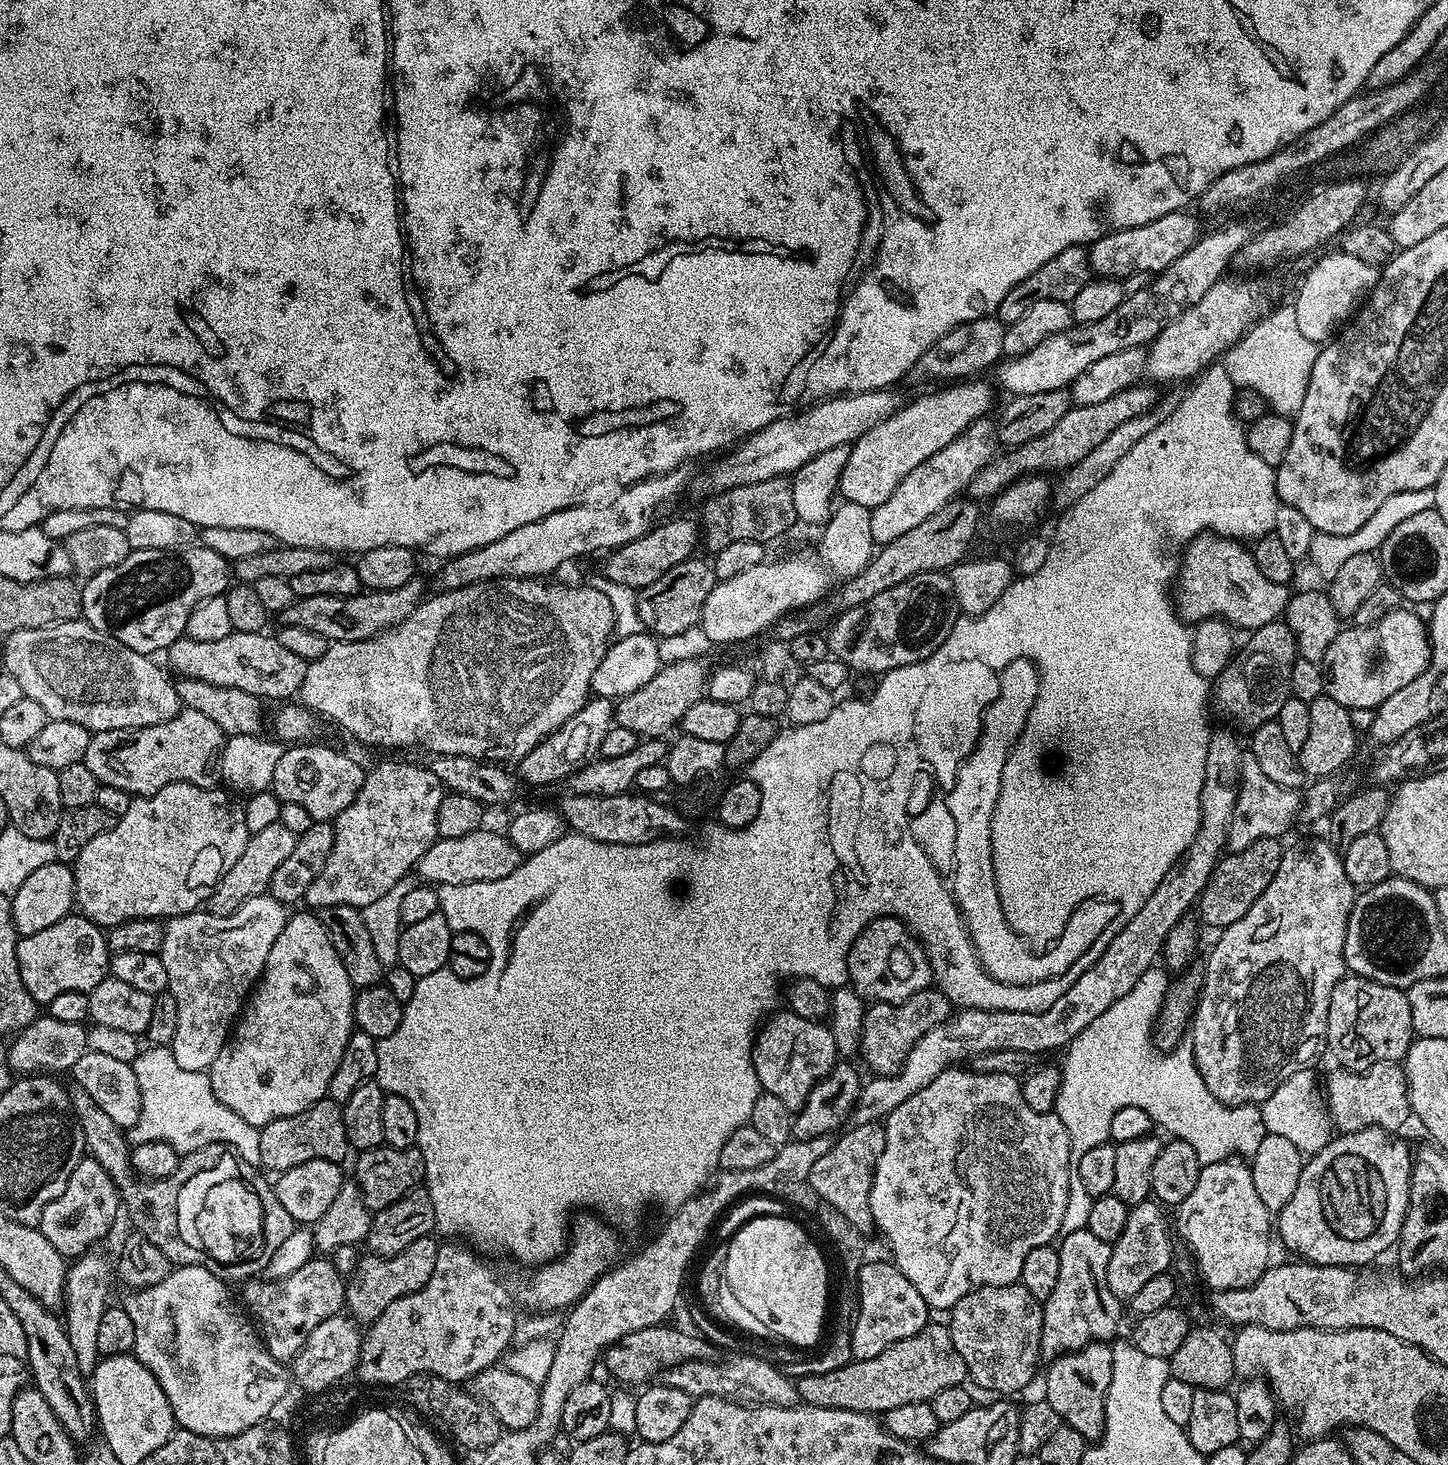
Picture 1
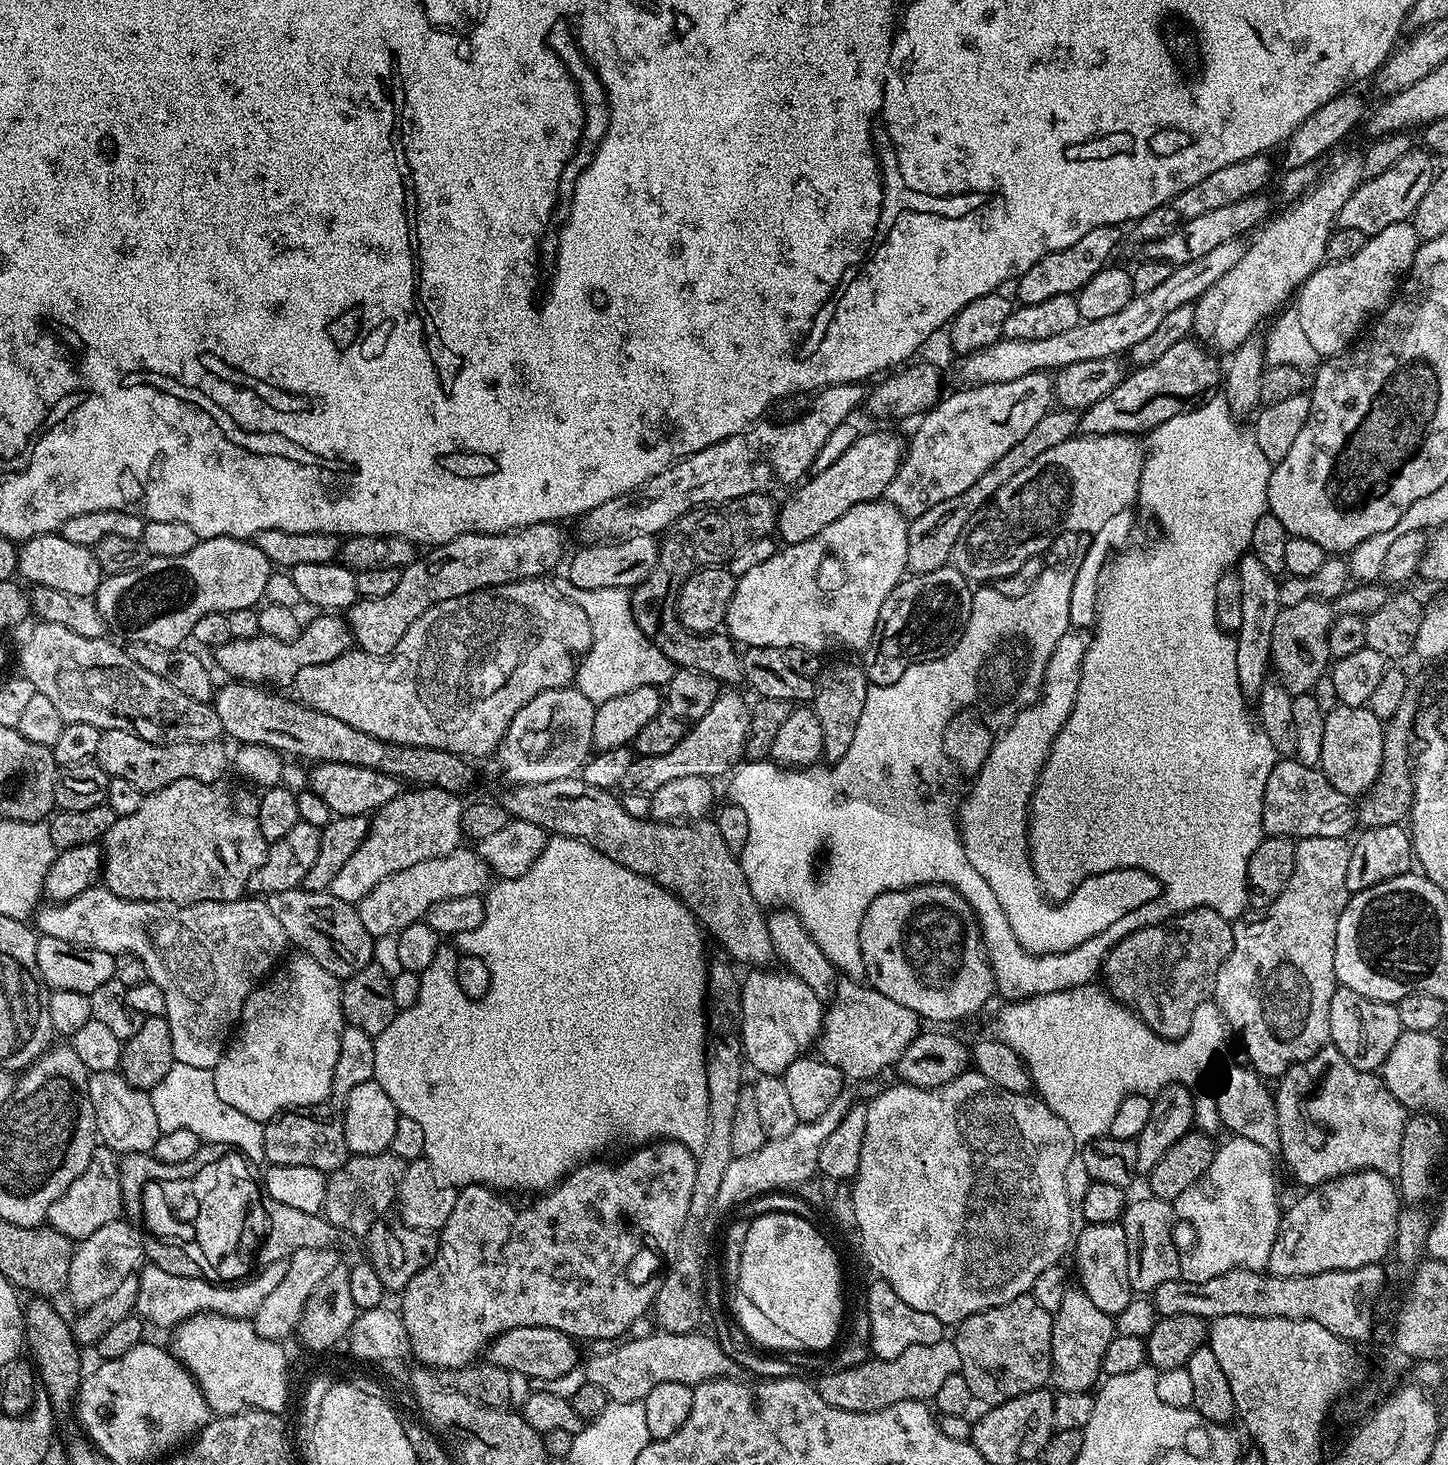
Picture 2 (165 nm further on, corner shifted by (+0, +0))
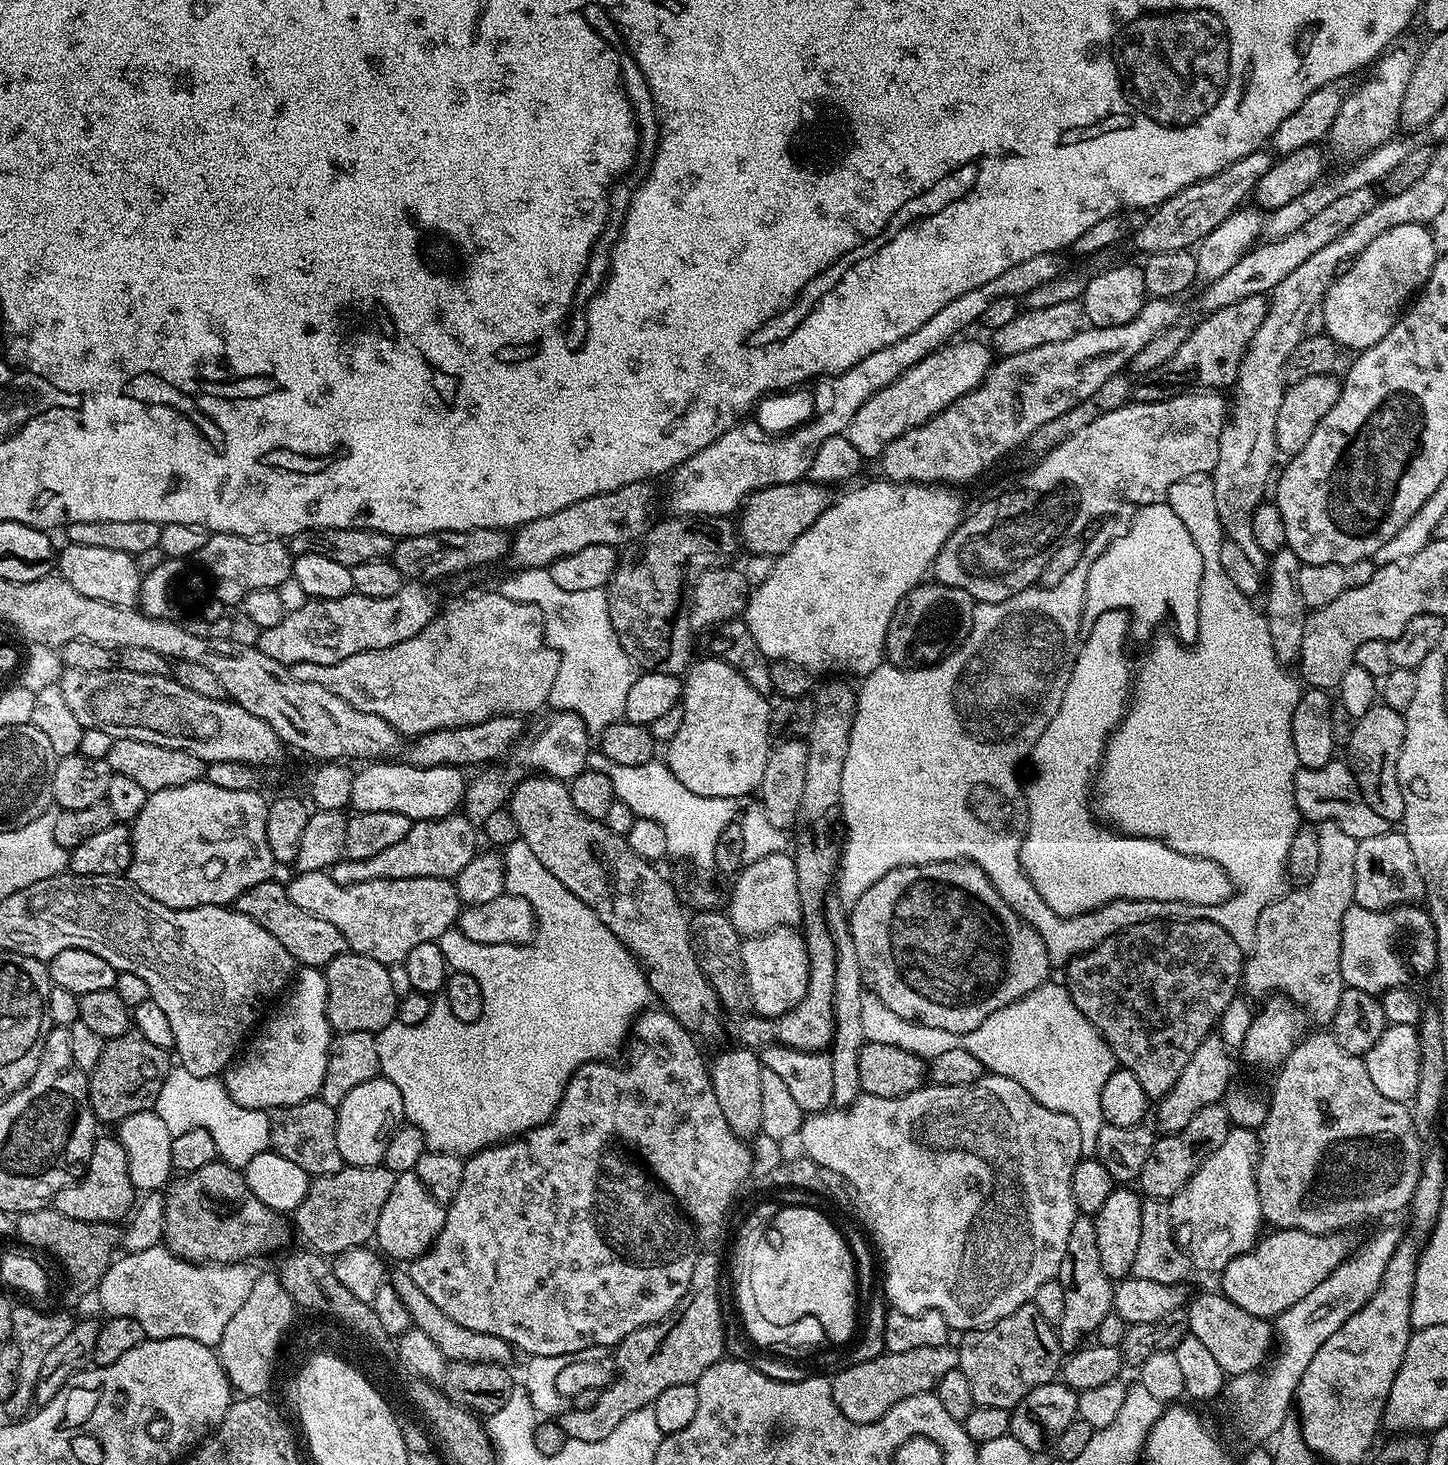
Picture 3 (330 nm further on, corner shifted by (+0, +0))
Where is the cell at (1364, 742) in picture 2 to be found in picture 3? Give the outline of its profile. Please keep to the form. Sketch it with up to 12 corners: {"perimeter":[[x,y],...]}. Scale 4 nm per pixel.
{"perimeter":[[1378,702],[1353,723],[1346,763],[1370,810],[1404,819],[1403,712]]}

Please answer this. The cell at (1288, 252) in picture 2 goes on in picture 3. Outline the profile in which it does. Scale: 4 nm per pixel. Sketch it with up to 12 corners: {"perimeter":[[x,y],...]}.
{"perimeter":[[1389,47],[1328,129],[1344,162],[1397,135],[1414,56]]}

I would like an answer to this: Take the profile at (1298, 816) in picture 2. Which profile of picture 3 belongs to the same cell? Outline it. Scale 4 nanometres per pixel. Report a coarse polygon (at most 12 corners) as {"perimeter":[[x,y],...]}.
{"perimeter":[[1340,758],[1301,768],[1305,821],[1334,820],[1356,841],[1390,828]]}

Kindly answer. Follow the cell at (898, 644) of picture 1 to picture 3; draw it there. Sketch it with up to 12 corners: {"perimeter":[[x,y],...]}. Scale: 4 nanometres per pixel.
{"perimeter":[[921,582],[898,602],[887,663],[927,668],[970,634],[977,601]]}

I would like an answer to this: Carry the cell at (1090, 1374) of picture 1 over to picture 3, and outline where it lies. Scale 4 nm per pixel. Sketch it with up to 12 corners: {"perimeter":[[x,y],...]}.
{"perimeter":[[1077,1215],[1058,1279],[1058,1335],[1075,1350],[1113,1311],[1096,1222]]}

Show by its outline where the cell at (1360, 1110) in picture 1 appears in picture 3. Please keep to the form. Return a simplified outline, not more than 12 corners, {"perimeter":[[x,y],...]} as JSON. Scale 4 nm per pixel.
{"perimeter":[[1328,1030],[1275,1073],[1260,1215],[1315,1236],[1404,1212],[1421,1141]]}

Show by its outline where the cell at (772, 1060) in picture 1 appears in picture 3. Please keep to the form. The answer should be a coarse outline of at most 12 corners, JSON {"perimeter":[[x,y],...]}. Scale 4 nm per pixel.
{"perimeter":[[796,928],[740,949],[755,1015],[802,1002],[810,978]]}

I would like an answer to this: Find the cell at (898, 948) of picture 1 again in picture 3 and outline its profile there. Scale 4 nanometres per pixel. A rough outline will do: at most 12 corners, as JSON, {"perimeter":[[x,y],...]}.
{"perimeter":[[968,860],[851,905],[871,991],[963,1034],[1053,967]]}

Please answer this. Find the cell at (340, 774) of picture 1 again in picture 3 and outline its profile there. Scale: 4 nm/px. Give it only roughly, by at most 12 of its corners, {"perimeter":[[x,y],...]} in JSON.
{"perimeter":[[368,762],[352,777],[356,812],[441,820],[463,805],[450,765]]}

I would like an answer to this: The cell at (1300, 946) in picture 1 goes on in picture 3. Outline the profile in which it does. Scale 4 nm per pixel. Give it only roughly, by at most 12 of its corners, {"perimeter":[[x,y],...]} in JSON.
{"perimeter":[[1319,821],[1318,874],[1267,904],[1242,984],[1333,1023],[1356,840]]}

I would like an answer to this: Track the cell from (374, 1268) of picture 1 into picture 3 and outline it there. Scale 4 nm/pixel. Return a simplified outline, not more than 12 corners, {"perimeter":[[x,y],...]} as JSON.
{"perimeter":[[415,1171],[399,1173],[375,1247],[414,1261],[432,1247],[447,1207]]}

